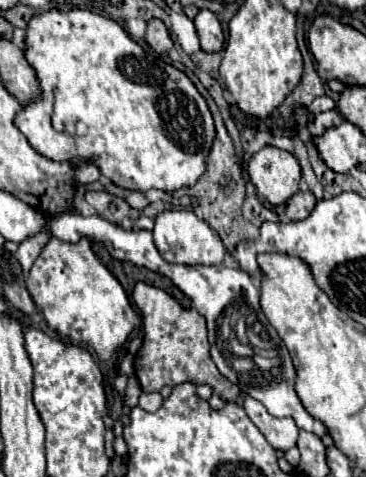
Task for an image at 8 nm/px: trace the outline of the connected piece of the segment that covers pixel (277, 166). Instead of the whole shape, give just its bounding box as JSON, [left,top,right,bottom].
[247,146,299,206]

